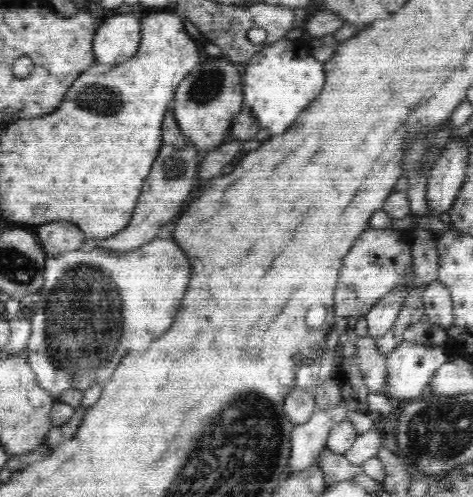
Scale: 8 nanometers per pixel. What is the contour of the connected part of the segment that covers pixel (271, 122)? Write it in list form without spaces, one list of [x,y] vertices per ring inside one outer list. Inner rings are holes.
[[[286,37],[264,47],[241,69],[243,77],[243,102],[260,124],[258,140],[286,132],[300,116],[302,108],[320,94],[324,84],[324,66],[314,60],[309,51],[298,52],[298,47]]]

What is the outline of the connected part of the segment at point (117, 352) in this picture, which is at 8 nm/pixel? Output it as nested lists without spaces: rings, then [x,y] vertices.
[[[156,238],[135,250],[130,250],[123,255],[115,254],[114,252],[103,252],[98,248],[92,249],[79,249],[72,252],[66,252],[59,255],[58,258],[47,258],[44,268],[44,288],[42,292],[36,297],[38,302],[38,310],[31,320],[31,334],[27,343],[27,350],[25,355],[27,361],[31,365],[33,372],[36,375],[38,384],[42,388],[45,388],[54,398],[58,397],[64,390],[70,390],[72,388],[85,391],[92,386],[102,386],[110,380],[110,376],[114,374],[114,370],[118,368],[118,362],[130,352],[130,350],[146,350],[150,346],[152,340],[156,340],[158,336],[162,336],[168,326],[174,322],[178,310],[180,308],[180,300],[186,292],[186,286],[188,286],[188,280],[190,280],[190,264],[188,264],[188,258],[184,256],[184,252],[174,244],[174,240],[160,240]]]

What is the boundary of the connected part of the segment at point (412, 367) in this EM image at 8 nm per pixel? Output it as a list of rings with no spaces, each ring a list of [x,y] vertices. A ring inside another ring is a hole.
[[[405,340],[398,344],[386,360],[386,384],[383,393],[390,399],[400,403],[408,402],[410,399],[418,399],[425,395],[425,390],[433,378],[434,372],[449,361],[446,345],[426,346]]]

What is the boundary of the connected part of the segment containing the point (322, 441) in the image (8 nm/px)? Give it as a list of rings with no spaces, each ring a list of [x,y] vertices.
[[[342,403],[333,409],[315,410],[304,424],[293,426],[288,458],[291,473],[315,464],[320,452],[326,448],[332,426],[346,420],[347,408],[348,405]]]

